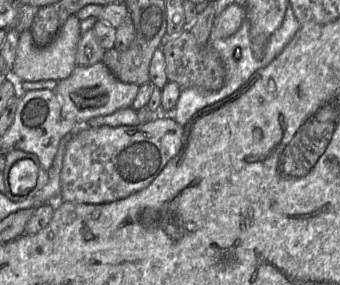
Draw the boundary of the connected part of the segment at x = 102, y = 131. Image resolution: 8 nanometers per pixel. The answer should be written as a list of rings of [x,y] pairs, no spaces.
[[[172,115],[135,126],[78,127],[66,146],[60,201],[103,204],[147,187],[183,144],[184,127]]]

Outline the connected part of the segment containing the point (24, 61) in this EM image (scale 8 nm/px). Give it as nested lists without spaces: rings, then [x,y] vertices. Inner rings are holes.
[[[75,15],[70,16],[66,20],[55,39],[45,47],[37,47],[33,42],[30,30],[24,30],[20,33],[16,59],[11,70],[13,78],[19,78],[28,82],[44,80],[59,82],[68,78],[78,65],[76,53],[80,38],[80,20]]]

